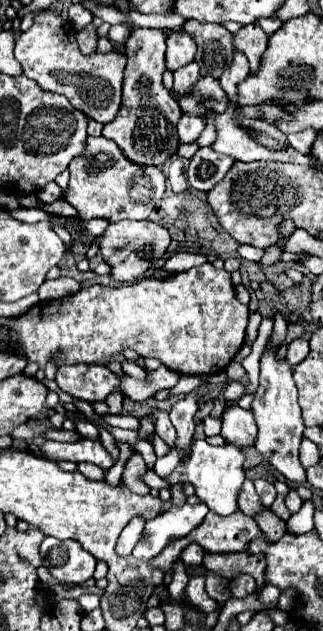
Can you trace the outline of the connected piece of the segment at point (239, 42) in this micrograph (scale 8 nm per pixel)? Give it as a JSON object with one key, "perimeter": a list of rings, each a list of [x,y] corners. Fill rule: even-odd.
{"perimeter":[[[248,24],[238,34],[234,34],[234,50],[242,50],[248,56],[252,72],[256,72],[260,56],[266,50],[266,44],[268,44],[268,34],[258,24]]]}

